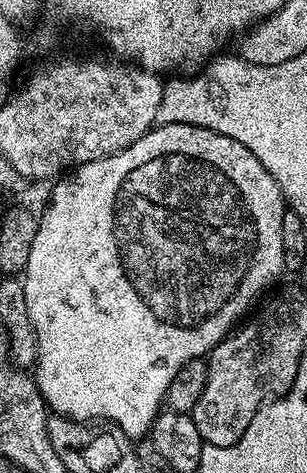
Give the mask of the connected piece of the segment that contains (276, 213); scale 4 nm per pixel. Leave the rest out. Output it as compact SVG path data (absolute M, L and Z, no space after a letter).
M186 124L154 126L147 135L139 138L139 142L127 146L127 150L99 158L95 162L87 162L72 174L58 179L53 186L49 205L45 213L40 213L35 240L23 273L27 314L31 314L31 326L37 335L37 388L46 405L56 415L78 422L105 420L101 422L121 428L131 438L144 437L152 428L157 413L162 411L171 378L175 378L175 374L179 374L187 362L208 357L213 347L230 335L231 329L242 319L240 316L256 302L257 295L267 291L283 276L283 214L287 211L285 198L275 178L267 174L263 162L259 162L259 158L255 158L255 154L251 154L243 142L235 142L235 138L227 138L227 134L215 134L215 130L207 130L203 126Z

